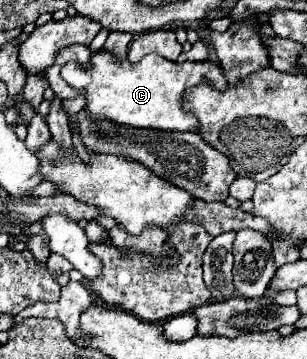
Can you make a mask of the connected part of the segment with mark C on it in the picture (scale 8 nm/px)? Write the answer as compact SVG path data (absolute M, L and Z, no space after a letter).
M103 50L89 58L83 66L79 62L67 62L61 68L61 78L75 90L83 90L87 98L85 110L93 120L109 120L131 128L151 128L167 132L195 132L197 118L183 112L183 92L197 84L213 84L219 90L227 88L227 80L221 68L209 60L205 62L171 62L159 54L147 54L139 62L117 60L111 52Z

